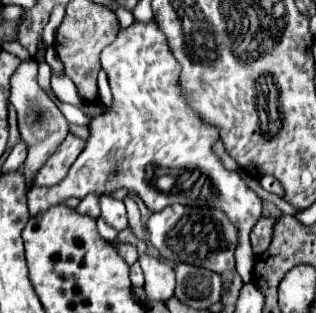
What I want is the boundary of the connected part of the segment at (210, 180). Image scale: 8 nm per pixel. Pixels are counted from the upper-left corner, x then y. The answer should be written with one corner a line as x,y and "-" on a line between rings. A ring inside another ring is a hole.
155,19
147,23
133,21
127,29
121,29
117,39
109,47
103,49
101,67
107,71
107,77
109,77
109,85
113,91
113,105
107,113
93,119
89,127
91,137
87,139
87,145
81,157
71,165
65,179
53,187
29,189
27,199
29,199
31,217
33,213
41,213
41,209
49,209
49,205
63,203
69,197
83,199
85,195
95,191
109,195
111,191
121,187
127,187
129,191
139,193
139,197
145,201
145,205
151,211
161,211
173,203
191,205
191,199
201,199
199,203
229,213
229,219
241,229
241,245
237,247
237,253
235,253
237,273
241,275
245,283
249,283
253,279
253,263
255,263
251,243
249,243
249,233
253,225
257,223
257,219
261,217
261,211
263,211
261,197
253,189
249,189
237,173
227,171
221,159
217,157
217,153
213,151
213,145
221,139
219,129
203,121
199,113
183,97
183,91
179,85
181,65
173,57
167,37
165,33
161,33
157,21

